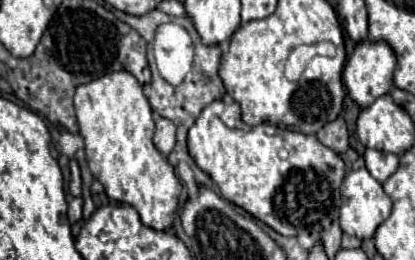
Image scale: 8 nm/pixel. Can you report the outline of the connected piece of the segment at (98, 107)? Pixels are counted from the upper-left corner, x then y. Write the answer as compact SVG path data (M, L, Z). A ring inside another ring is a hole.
M126 71L104 75L80 85L74 95L74 111L86 145L86 161L92 175L104 185L104 193L132 205L140 221L156 231L168 231L182 193L182 185L168 159L154 147L154 119L140 83Z

